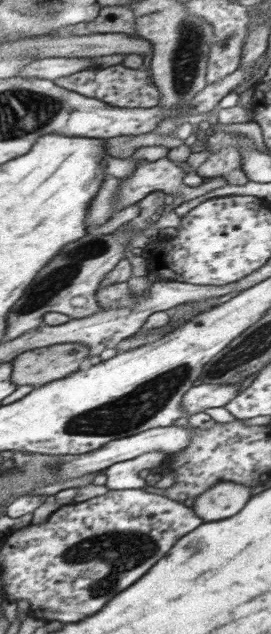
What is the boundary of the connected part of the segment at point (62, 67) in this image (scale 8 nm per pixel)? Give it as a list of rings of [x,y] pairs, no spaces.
[[[44,57],[28,63],[16,75],[54,81],[56,78],[92,68],[93,65],[93,57]]]

